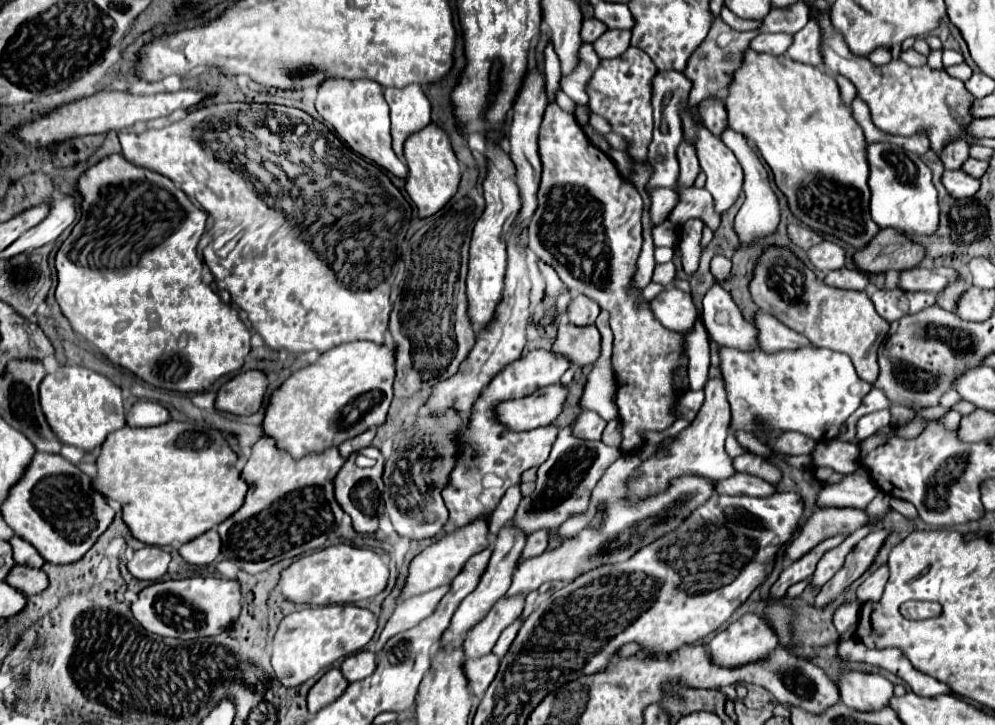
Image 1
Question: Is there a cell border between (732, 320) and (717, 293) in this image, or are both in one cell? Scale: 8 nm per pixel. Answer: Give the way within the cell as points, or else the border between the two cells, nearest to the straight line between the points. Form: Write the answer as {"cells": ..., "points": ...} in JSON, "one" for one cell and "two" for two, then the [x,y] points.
{"cells":"one","points":[[734,318],[726,300]]}

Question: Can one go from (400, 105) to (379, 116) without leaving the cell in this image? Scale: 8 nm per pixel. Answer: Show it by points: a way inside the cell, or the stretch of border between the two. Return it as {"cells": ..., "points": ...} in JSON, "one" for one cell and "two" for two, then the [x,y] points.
{"cells":"two","points":[[384,89],[385,100],[387,101],[387,104],[390,106],[390,133],[392,136],[392,147],[395,151],[395,154],[400,159],[403,160]]}

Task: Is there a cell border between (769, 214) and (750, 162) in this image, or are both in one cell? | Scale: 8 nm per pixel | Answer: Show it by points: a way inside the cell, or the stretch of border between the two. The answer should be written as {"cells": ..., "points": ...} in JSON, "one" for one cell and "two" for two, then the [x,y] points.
{"cells":"one","points":[[757,190]]}

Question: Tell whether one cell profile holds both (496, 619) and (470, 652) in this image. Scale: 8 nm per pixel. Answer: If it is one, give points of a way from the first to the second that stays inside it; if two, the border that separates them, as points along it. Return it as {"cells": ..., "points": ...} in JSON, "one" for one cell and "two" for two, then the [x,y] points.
{"cells":"one","points":[[496,628],[487,638],[471,650]]}

